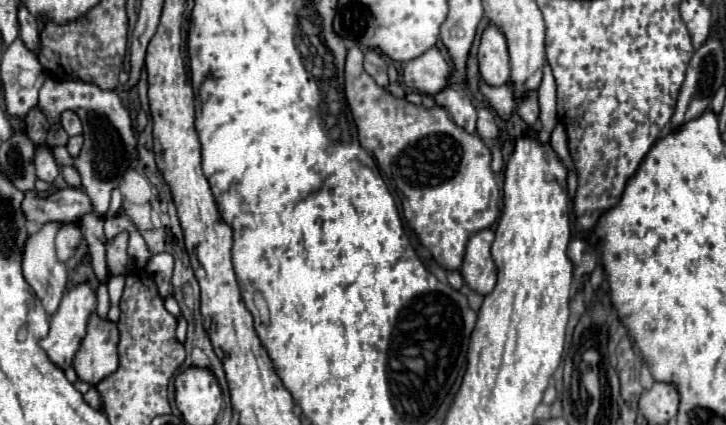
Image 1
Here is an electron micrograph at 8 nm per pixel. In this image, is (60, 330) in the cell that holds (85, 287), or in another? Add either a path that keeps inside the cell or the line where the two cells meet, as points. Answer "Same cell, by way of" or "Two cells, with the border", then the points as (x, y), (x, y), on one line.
Same cell, by way of (64, 310)

